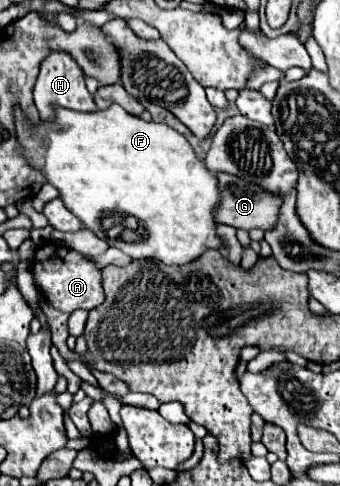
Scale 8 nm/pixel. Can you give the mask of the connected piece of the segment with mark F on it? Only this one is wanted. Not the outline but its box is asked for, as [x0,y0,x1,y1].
[17,105,223,265]

